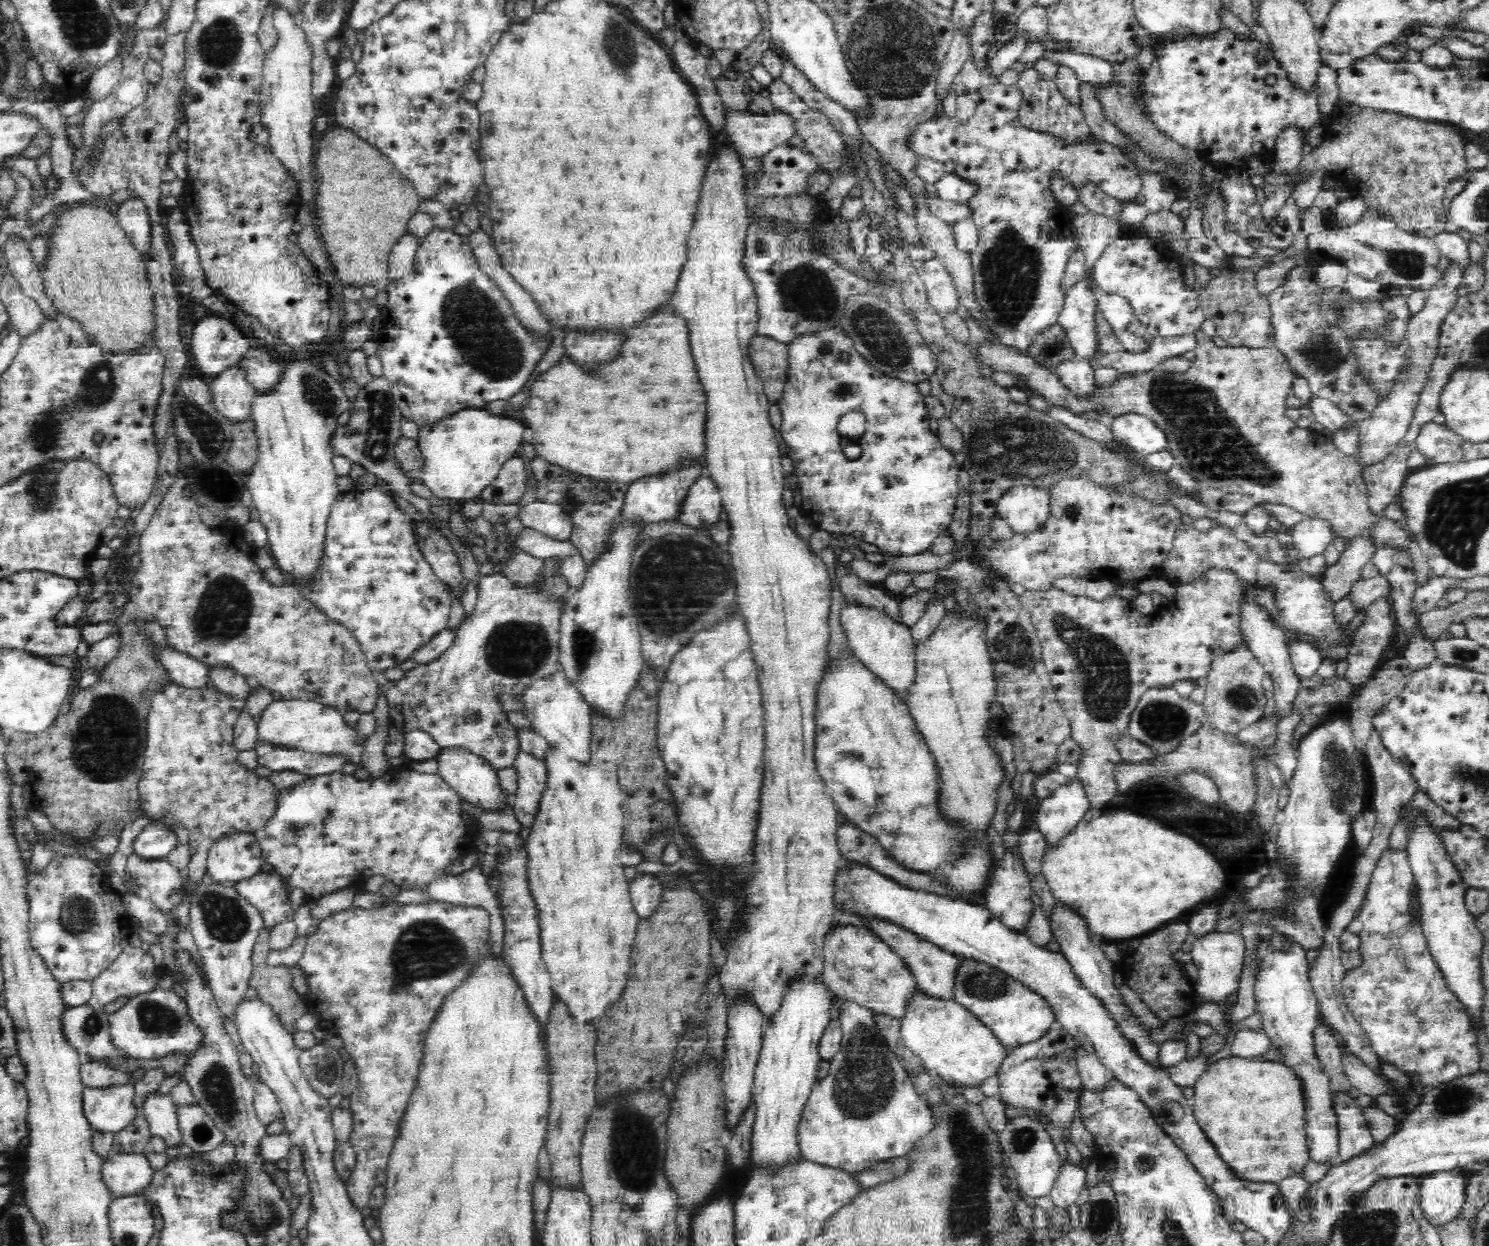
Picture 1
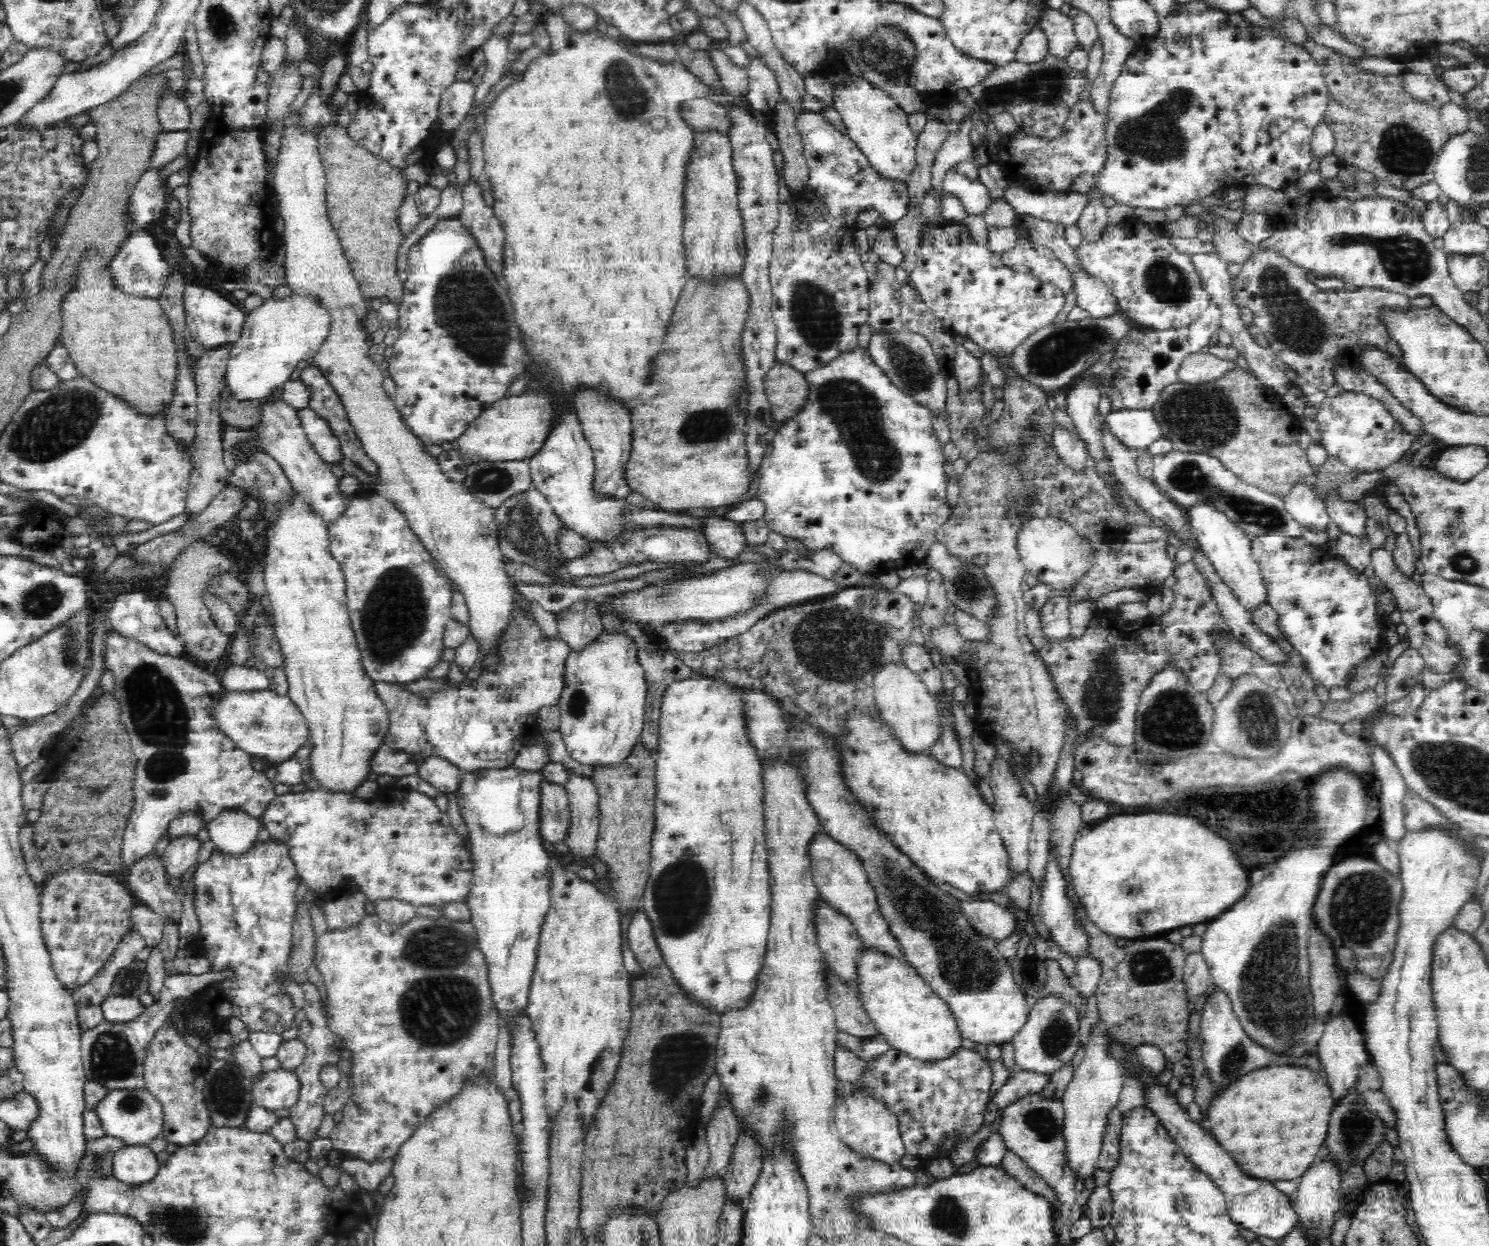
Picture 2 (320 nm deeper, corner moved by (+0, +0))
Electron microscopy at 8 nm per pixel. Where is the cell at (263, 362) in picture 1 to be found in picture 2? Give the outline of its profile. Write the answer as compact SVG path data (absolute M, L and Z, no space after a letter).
M282 397L264 398L260 401L260 426L256 428L256 443L266 454L280 463L284 474L292 484L292 489L297 490L301 498L314 505L314 509L324 517L324 523L327 525L340 516L348 502L348 496L342 495L338 489L339 479L332 473L331 465L326 464L313 449L302 429L299 410L286 403Z

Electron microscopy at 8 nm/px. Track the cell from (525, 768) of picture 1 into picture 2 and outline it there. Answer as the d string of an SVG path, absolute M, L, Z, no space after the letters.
M554 781L539 784L539 826L544 841L558 846L570 828L569 800L565 788Z

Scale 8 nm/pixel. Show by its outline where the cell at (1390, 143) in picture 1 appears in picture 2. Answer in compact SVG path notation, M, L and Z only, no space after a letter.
M1308 38L1305 48L1312 53L1316 62L1322 68L1326 84L1328 85L1329 101L1324 122L1335 136L1334 157L1340 166L1358 166L1363 172L1370 172L1374 178L1385 180L1394 188L1410 190L1420 188L1422 184L1434 181L1435 167L1444 144L1451 138L1440 120L1440 111L1420 104L1409 98L1401 88L1399 76L1375 76L1355 68L1350 57L1342 55L1331 48L1320 46Z

